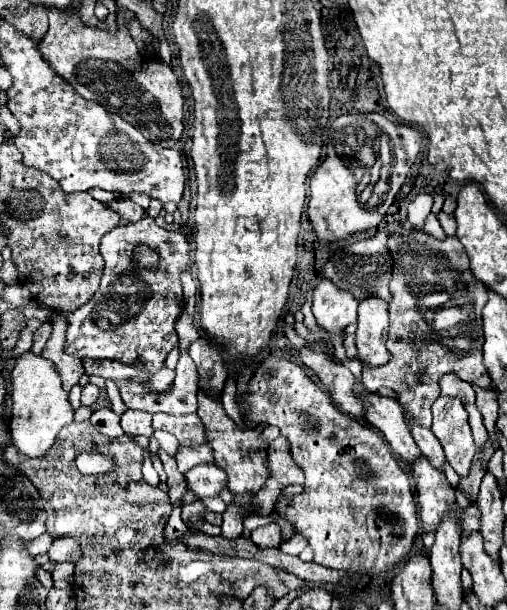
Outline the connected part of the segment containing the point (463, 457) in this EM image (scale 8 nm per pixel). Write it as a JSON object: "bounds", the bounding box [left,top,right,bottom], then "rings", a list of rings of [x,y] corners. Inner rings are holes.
{"bounds":[432,396,476,476],"rings":[[[440,396],[432,404],[432,414],[432,432],[442,444],[448,464],[458,476],[468,476],[472,458],[476,454],[476,444],[472,444],[472,432],[464,404],[452,396]]]}

